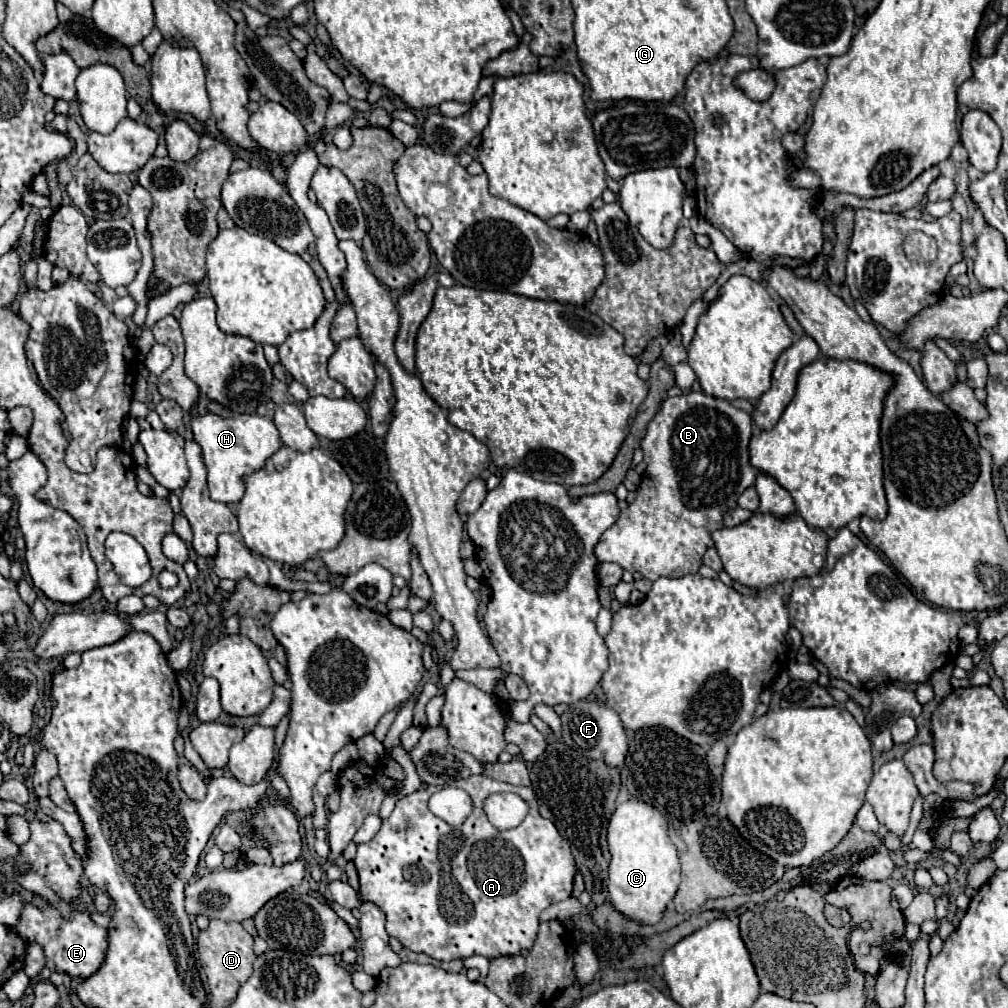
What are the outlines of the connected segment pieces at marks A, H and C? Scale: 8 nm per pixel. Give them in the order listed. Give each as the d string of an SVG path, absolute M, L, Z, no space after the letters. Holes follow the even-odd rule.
M486 775L458 779L454 785L466 789L474 801L474 811L464 825L450 827L430 813L428 797L438 791L438 787L428 785L396 801L392 815L382 821L382 829L376 837L358 845L354 865L360 877L360 899L376 903L386 913L386 931L390 937L396 937L410 951L426 953L438 961L466 959L470 955L494 959L500 955L520 955L524 949L530 951L538 935L540 913L552 903L572 895L576 861L570 845L558 835L554 823L538 813L538 801L532 787L514 787ZM506 791L520 795L528 803L530 811L518 827L496 831L486 817L484 801L492 793Z
M204 413L192 417L188 421L188 429L192 439L202 447L204 465L208 471L206 483L212 501L220 501L226 505L236 505L244 495L246 475L262 469L266 461L280 449L280 437L276 425L260 415L237 415L223 418L216 413Z
M626 801L616 807L612 813L610 825L608 825L608 847L612 853L610 859L610 879L608 879L608 893L610 901L616 907L618 913L628 917L630 921L638 925L656 925L664 911L666 905L674 899L678 883L680 883L680 859L674 843L670 841L666 833L666 819L660 815L660 811L654 811L654 807L642 803L642 801Z

